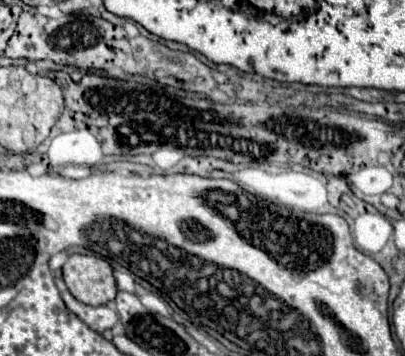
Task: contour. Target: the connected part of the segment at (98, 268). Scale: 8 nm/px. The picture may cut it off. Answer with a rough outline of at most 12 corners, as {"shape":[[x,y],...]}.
{"shape":[[73,254],[63,266],[69,292],[83,304],[115,300],[113,268]]}

